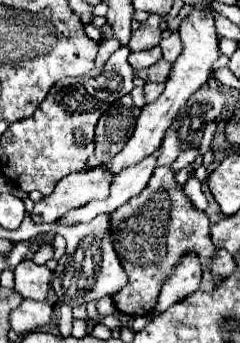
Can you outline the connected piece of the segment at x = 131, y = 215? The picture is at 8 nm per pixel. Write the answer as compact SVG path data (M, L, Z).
M155 168L145 190L111 214L111 228L113 248L129 276L127 286L113 294L113 304L123 314L147 316L157 302L163 278L183 254L199 254L205 268L205 248L211 244L209 218L189 204L183 188L175 184L175 174L171 168Z

